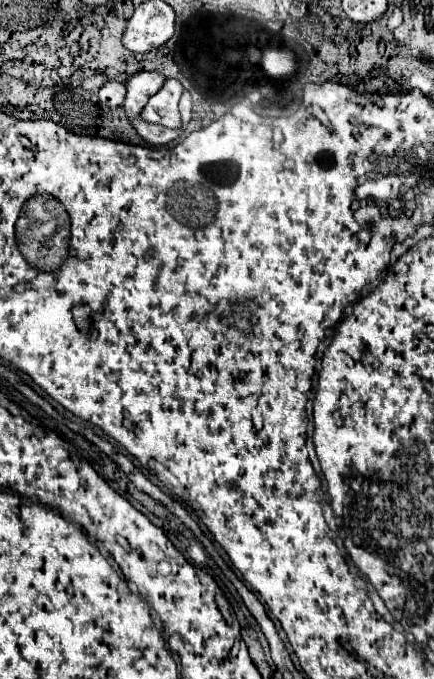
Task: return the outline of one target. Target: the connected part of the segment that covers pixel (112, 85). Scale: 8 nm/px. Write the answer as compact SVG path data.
M117 81L105 83L99 91L99 99L107 107L121 107L123 101L125 101L125 95L127 95L127 87L117 83Z

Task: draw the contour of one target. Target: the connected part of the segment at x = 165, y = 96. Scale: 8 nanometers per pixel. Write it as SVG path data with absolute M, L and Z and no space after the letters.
M165 79L165 85L143 107L143 121L165 127L179 127L181 117L177 103L183 95L183 85L177 79Z

